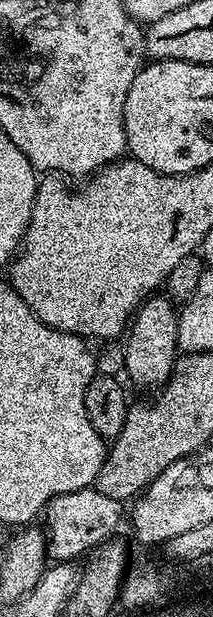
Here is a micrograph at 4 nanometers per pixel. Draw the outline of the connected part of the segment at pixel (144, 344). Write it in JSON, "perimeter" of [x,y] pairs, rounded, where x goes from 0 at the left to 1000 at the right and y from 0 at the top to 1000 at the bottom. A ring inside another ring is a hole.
{"perimeter":[[[761,480],[695,481],[638,502],[610,522],[592,546],[577,556],[582,566],[582,606],[615,619],[657,629],[765,627],[789,616],[793,606],[836,580],[831,548],[831,504],[812,491]]]}

